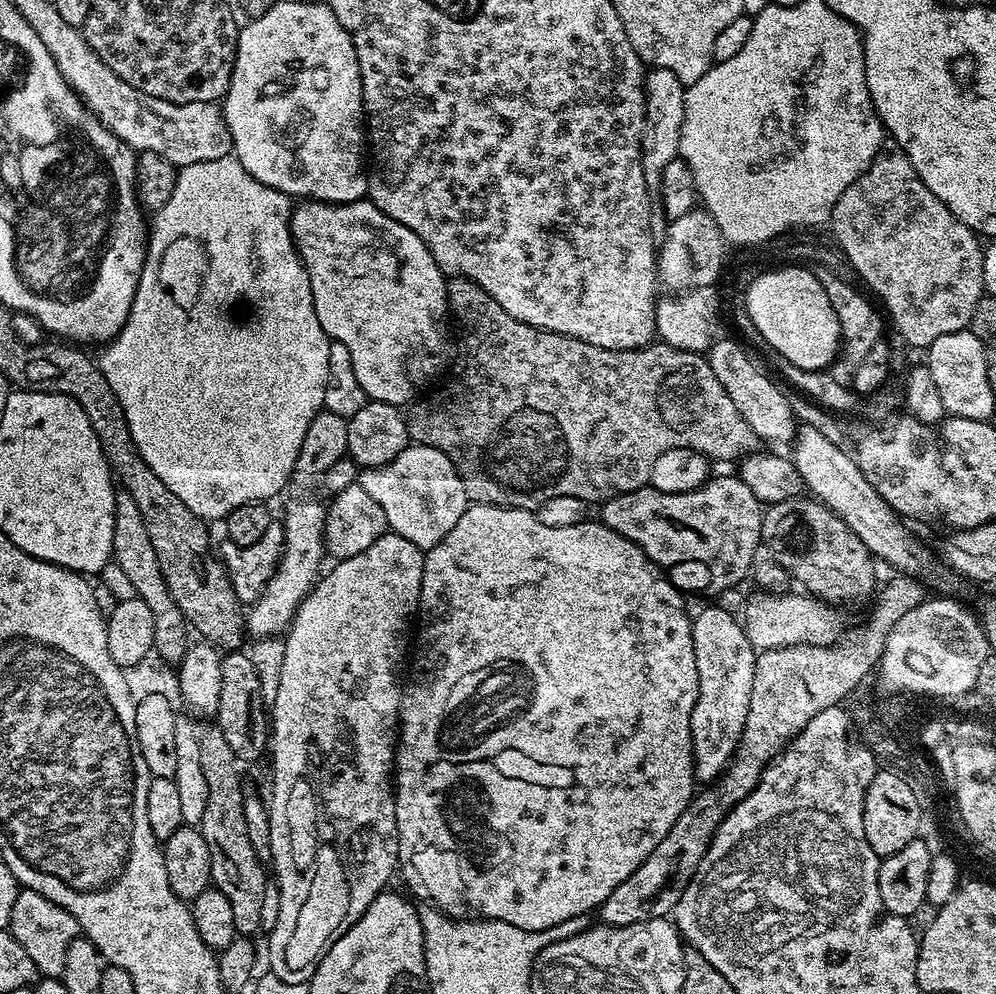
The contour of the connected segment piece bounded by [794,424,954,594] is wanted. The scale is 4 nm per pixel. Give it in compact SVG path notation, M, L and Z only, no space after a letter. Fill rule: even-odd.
M812 424L805 428L803 425L799 429L795 448L794 463L800 480L812 490L811 495L815 499L825 504L835 516L842 518L842 522L846 522L846 526L850 526L850 530L854 530L854 534L862 538L862 546L870 550L873 558L889 564L893 573L915 576L928 586L936 583L944 591L941 593L951 593L948 591L952 588L953 570L937 557L936 561L926 549L920 548L919 542L912 537L911 530L904 526L902 517L884 501L878 490L874 490L874 486L870 486L870 482L866 482L866 474L862 474L855 459L849 453L847 456L844 448L834 446L830 442L830 435L820 433Z

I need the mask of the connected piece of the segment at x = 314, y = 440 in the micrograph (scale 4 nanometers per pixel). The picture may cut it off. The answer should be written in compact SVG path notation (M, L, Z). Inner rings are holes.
M322 410L310 422L306 438L302 438L300 457L296 459L296 468L290 481L291 491L300 492L284 508L282 523L284 526L284 553L280 556L280 565L270 578L266 590L259 600L251 605L246 616L246 632L249 637L274 636L291 625L296 608L303 603L321 575L320 563L326 560L324 551L324 513L325 505L319 504L310 493L318 488L327 471L342 459L348 450L348 422L345 417Z

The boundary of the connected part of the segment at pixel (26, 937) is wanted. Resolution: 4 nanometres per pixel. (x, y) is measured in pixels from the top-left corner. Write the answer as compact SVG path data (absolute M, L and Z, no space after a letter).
M25 887L17 891L7 929L22 944L22 949L26 950L39 975L44 978L60 977L66 962L66 950L70 942L81 935L80 923L69 912L50 902L50 898Z

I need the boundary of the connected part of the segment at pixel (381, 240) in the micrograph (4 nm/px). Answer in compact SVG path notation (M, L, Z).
M367 198L349 204L300 202L293 207L290 223L292 243L310 278L318 322L322 322L329 340L342 342L350 350L354 374L358 374L358 383L369 401L411 405L435 376L443 374L448 364L448 336L440 325L450 316L448 285L436 259L414 230L382 214Z

